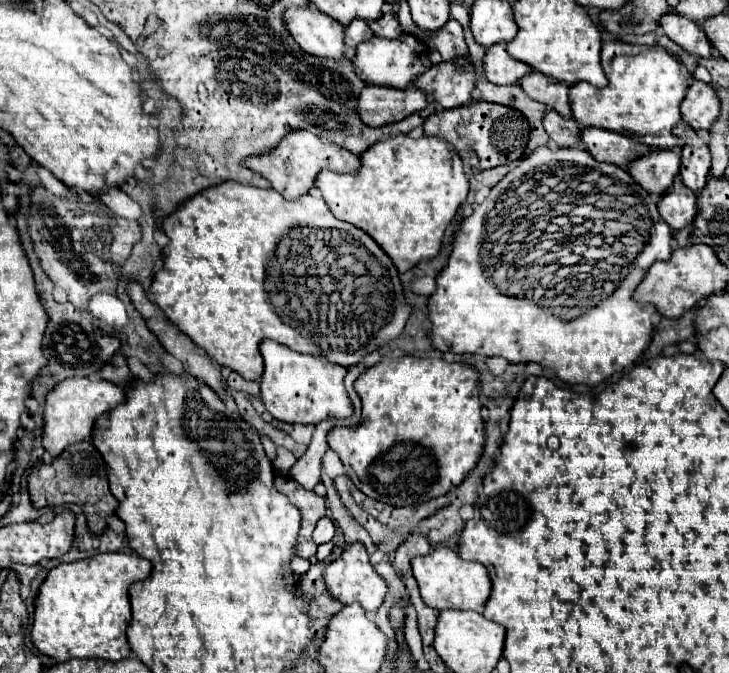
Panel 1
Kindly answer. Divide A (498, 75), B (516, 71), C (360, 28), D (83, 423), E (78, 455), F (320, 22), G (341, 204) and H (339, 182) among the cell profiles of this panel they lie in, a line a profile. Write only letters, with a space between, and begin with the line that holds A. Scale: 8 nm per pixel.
A B
C
D
E
F
G H

